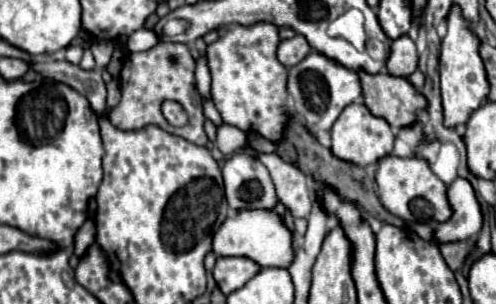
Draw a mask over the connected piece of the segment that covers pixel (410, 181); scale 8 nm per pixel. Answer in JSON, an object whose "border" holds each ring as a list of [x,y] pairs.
{"border":[[[386,156],[378,160],[378,166],[380,168],[376,172],[376,182],[378,182],[378,192],[380,192],[380,202],[390,214],[406,222],[426,222],[426,224],[444,222],[450,218],[452,210],[446,200],[446,186],[426,166],[424,160]]]}

